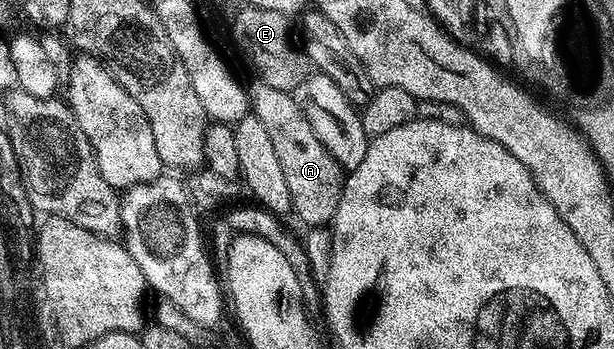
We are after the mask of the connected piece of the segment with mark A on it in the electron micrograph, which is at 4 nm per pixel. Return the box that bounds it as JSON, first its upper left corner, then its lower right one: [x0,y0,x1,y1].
[247,78,344,226]

